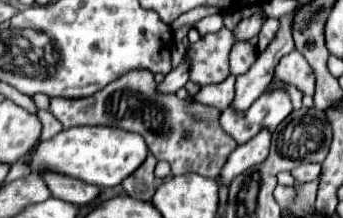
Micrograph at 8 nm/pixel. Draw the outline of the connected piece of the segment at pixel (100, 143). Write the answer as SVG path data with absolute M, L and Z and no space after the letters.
M72 127L72 129L60 131L58 135L50 137L48 141L42 141L38 145L36 153L32 155L30 165L34 171L40 171L40 169L60 171L62 175L92 183L96 187L116 187L144 163L146 155L148 155L148 147L146 147L144 139L140 139L140 135L132 135L130 131L120 131L114 127Z

